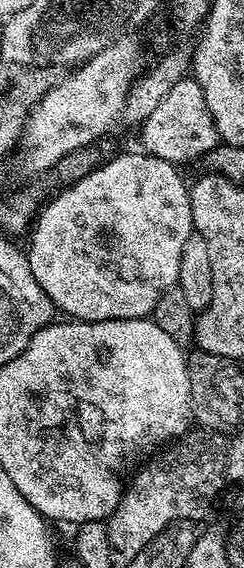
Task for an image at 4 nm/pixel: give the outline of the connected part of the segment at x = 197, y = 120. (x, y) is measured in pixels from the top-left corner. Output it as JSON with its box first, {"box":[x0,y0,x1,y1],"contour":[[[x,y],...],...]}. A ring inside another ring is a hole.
{"box":[137,77,221,165],"contour":[[[186,77],[177,82],[137,132],[140,143],[138,146],[146,154],[176,165],[182,164],[182,159],[189,163],[198,155],[206,156],[221,143],[201,85],[193,77]]]}

